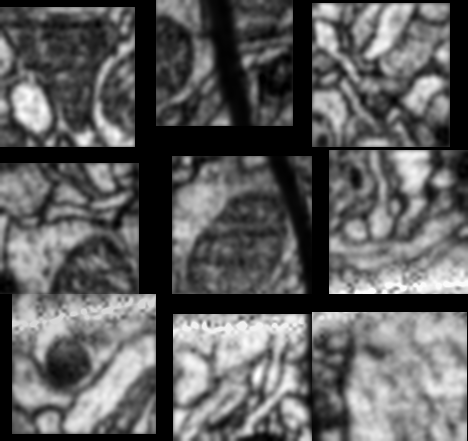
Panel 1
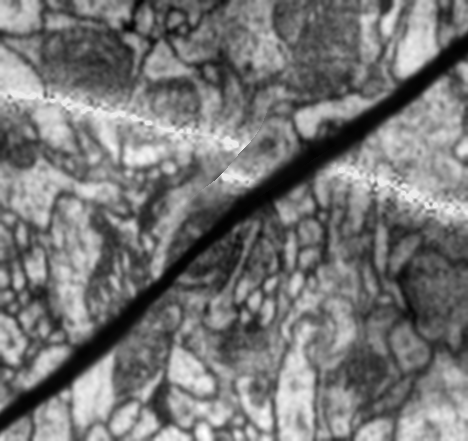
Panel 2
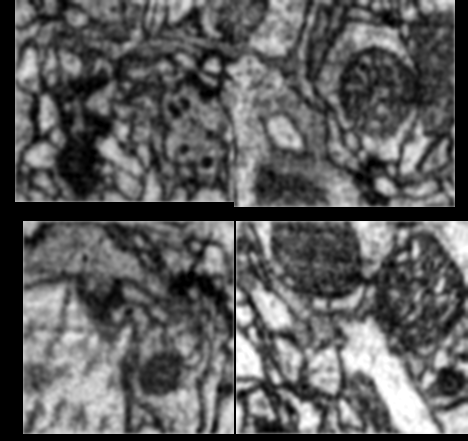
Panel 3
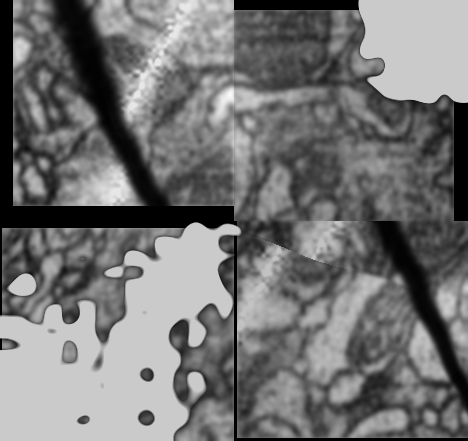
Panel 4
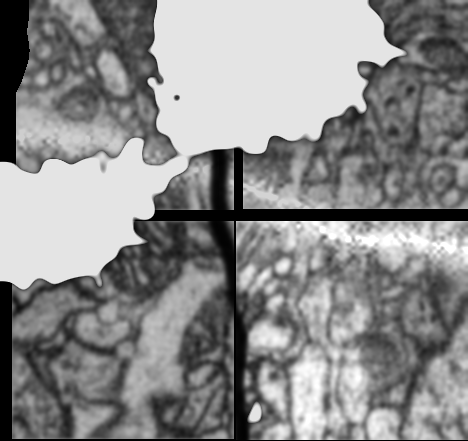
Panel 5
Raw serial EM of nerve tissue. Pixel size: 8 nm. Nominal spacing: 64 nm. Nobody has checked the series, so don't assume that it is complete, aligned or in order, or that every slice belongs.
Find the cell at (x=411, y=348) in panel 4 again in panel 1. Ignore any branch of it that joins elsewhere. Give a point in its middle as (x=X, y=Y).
(x=193, y=382)

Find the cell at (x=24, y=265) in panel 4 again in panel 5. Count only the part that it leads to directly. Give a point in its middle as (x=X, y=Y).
(x=279, y=239)

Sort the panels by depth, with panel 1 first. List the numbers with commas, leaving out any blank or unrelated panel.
1, 3, 5, 2, 4

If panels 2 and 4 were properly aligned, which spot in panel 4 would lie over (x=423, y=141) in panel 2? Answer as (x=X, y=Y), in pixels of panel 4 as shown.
(x=406, y=171)

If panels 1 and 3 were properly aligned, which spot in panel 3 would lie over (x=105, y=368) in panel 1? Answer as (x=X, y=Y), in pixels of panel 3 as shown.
(x=412, y=389)

